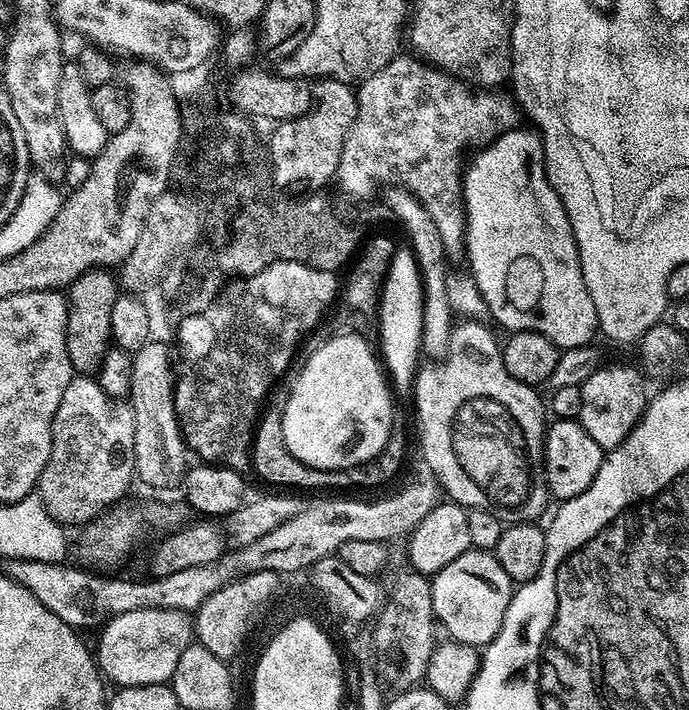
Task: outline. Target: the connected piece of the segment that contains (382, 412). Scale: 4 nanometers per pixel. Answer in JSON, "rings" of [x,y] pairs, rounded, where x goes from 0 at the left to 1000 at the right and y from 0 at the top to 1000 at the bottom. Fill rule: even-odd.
{"rings":[[[488,473],[483,479],[472,477],[466,483],[464,492],[450,506],[440,508],[437,518],[441,520],[431,527],[430,537],[421,541],[418,546],[418,565],[412,568],[412,587],[409,589],[409,611],[415,617],[415,628],[421,634],[421,639],[427,639],[427,645],[444,651],[444,656],[456,656],[462,662],[491,662],[492,659],[517,658],[534,649],[544,649],[560,628],[572,599],[572,590],[569,590],[572,552],[560,534],[559,520],[554,517],[543,490],[541,496],[538,487],[522,473]]]}

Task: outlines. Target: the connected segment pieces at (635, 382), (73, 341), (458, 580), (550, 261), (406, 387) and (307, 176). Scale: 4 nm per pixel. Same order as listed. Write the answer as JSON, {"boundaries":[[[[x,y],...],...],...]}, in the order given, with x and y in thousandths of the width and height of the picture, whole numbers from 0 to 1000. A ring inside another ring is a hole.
{"boundaries":[[[[881,513],[856,527],[845,544],[845,583],[840,594],[871,631],[887,634],[917,610],[943,558],[942,554],[935,554],[935,530],[920,514]]],[[[132,377],[131,382],[120,383],[96,407],[96,499],[102,499],[106,520],[116,527],[138,525],[163,485],[160,437],[165,437],[165,425],[171,415],[171,394],[160,385],[161,382],[148,377]]],[[[681,775],[671,786],[659,786],[653,797],[636,803],[626,813],[627,858],[634,880],[650,889],[655,900],[687,910],[705,910],[723,893],[729,870],[743,846],[746,824],[729,803],[714,777]]],[[[750,177],[740,186],[730,186],[724,194],[711,203],[702,204],[689,215],[691,220],[678,227],[673,238],[673,303],[676,306],[676,362],[679,361],[678,376],[687,393],[691,394],[694,408],[698,410],[700,420],[705,423],[705,431],[711,441],[713,449],[720,449],[729,461],[737,462],[739,469],[746,468],[779,468],[798,482],[804,482],[808,490],[817,493],[821,490],[837,490],[846,485],[861,483],[866,472],[868,458],[865,455],[865,438],[856,408],[851,408],[851,392],[845,392],[845,375],[842,373],[842,354],[833,335],[833,324],[804,262],[798,262],[795,246],[790,238],[790,193],[782,185],[771,179],[759,180]]],[[[581,344],[575,348],[566,380],[562,382],[556,413],[552,415],[549,441],[549,469],[552,468],[552,501],[563,523],[567,542],[581,559],[597,556],[601,549],[602,530],[612,499],[612,431],[615,430],[614,400],[610,394],[610,377],[597,345]]],[[[491,110],[467,113],[456,121],[459,145],[453,154],[430,168],[408,170],[392,194],[392,220],[389,228],[399,235],[401,255],[419,270],[464,268],[486,249],[491,227],[495,223],[496,206],[502,189],[518,163],[518,141],[512,123]]]]}

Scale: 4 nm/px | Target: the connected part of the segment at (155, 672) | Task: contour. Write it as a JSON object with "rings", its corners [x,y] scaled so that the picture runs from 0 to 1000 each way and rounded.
{"rings":[[[218,856],[183,859],[171,863],[144,886],[145,903],[136,907],[136,928],[145,951],[152,959],[176,969],[187,969],[200,963],[244,963],[253,949],[253,938],[258,938],[258,927],[264,927],[264,915],[270,915],[282,901],[282,873],[264,858]]]}

